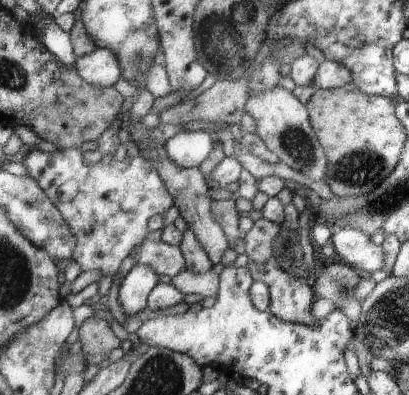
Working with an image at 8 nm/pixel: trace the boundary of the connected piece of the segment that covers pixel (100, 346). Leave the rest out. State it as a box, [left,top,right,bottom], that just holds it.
[79,317,121,354]

